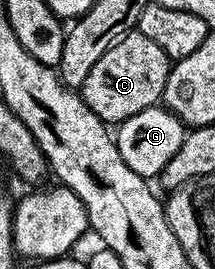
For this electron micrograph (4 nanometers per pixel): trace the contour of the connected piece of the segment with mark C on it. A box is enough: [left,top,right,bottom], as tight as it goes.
[78,29,170,124]

